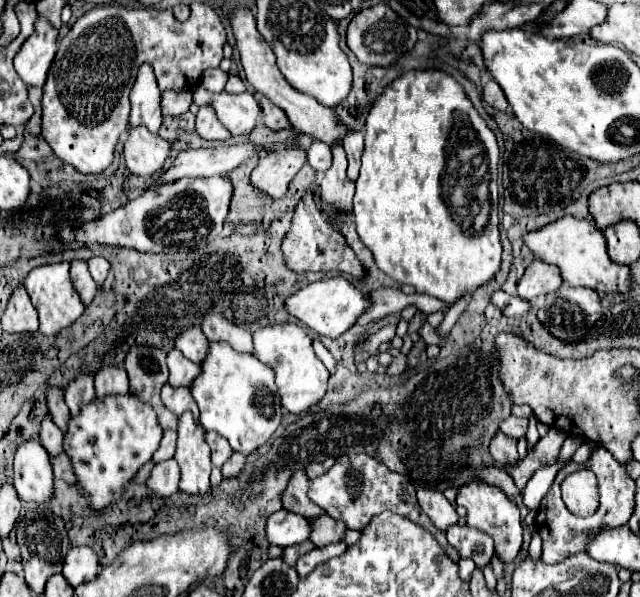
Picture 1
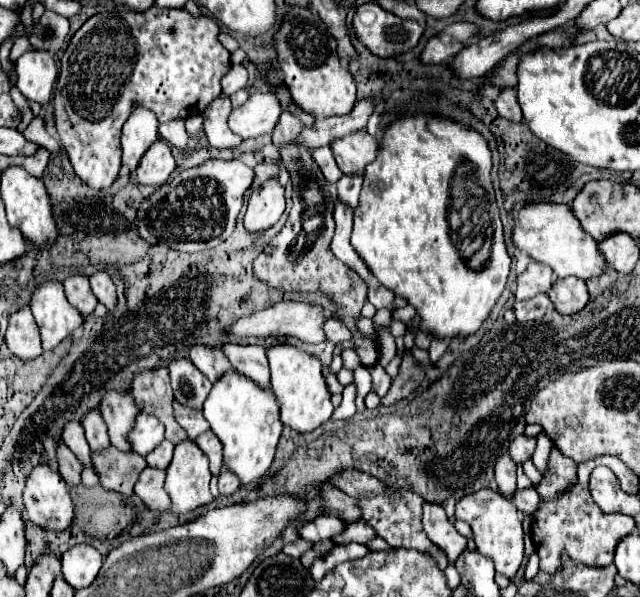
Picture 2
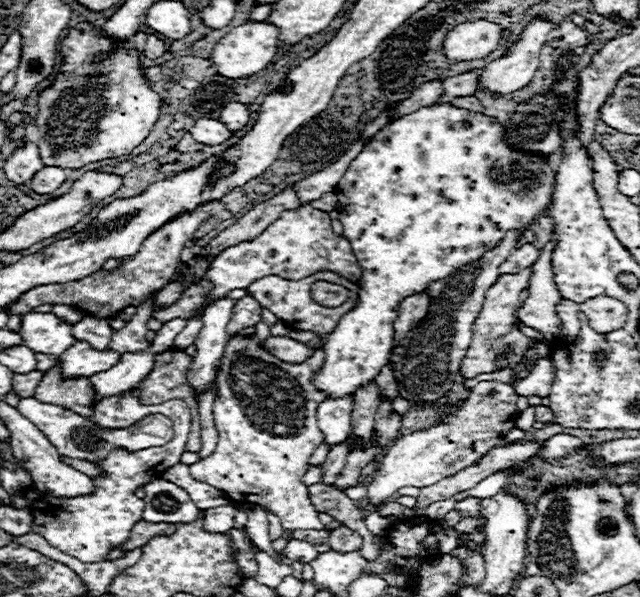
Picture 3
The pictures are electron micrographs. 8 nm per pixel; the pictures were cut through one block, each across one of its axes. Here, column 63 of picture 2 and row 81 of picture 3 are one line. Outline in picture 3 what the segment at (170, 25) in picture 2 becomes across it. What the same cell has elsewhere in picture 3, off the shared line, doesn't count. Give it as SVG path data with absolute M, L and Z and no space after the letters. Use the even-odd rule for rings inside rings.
M78 24L76 28L70 30L68 38L62 40L62 54L64 54L62 74L58 74L54 84L38 96L36 130L40 138L36 140L36 146L46 166L82 168L90 162L100 162L106 158L118 158L130 154L132 148L144 142L144 138L150 134L152 126L156 124L160 114L160 96L148 88L148 82L142 76L138 52L126 48L126 44L118 44L118 46L112 44L112 48L110 44L112 40L102 34L94 34L90 24ZM78 44L86 44L88 48L80 50ZM108 52L112 54L112 58L94 62L98 54L108 54Z

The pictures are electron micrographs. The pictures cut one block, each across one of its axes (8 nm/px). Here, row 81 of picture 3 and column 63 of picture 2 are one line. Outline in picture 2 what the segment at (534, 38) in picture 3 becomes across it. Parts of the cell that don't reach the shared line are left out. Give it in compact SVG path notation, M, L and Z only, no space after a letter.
M48 466L32 470L24 488L24 504L28 520L46 530L66 530L74 520L68 486L58 470Z

